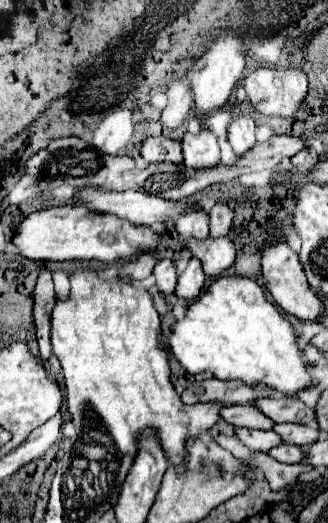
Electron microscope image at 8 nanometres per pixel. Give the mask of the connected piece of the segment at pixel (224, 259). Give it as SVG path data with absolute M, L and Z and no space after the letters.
M207 237L205 241L191 239L189 245L193 257L197 257L203 263L203 271L211 279L217 279L235 261L235 247L229 237L219 237L219 239Z

